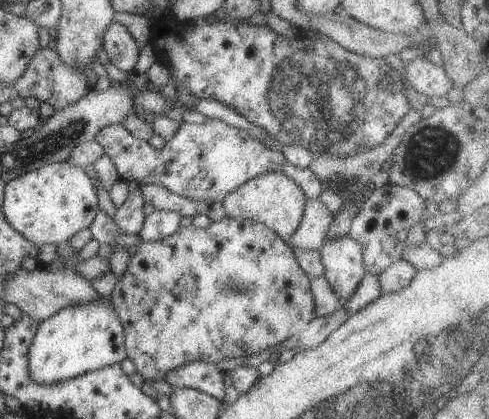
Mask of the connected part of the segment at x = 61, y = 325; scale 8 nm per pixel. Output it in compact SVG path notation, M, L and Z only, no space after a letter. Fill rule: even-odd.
M108 298L68 305L39 323L28 356L28 373L32 381L54 385L83 373L112 364L128 357L125 348L125 329Z

